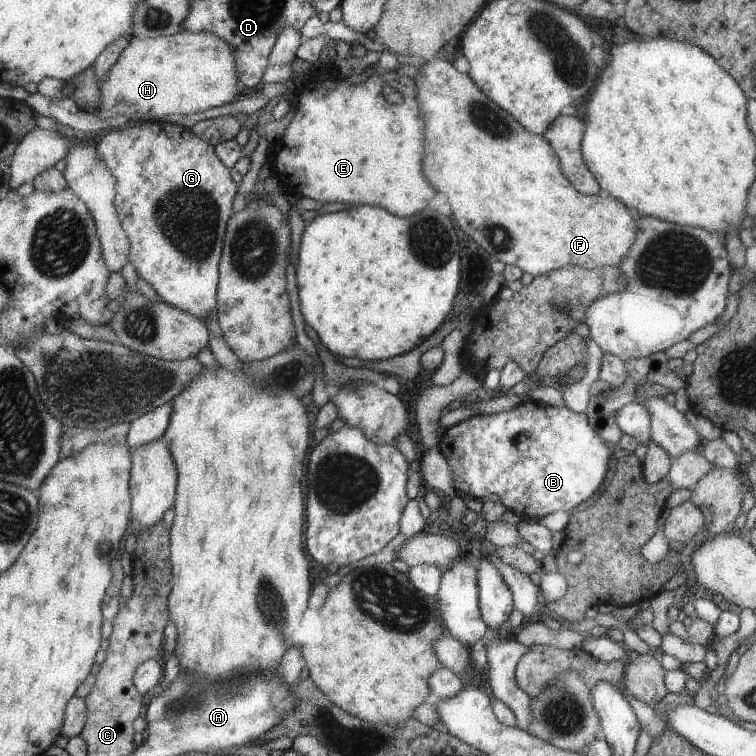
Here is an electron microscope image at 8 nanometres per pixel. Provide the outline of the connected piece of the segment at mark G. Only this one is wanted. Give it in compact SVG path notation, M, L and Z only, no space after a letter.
M144 120L121 129L107 130L97 138L96 146L99 157L117 180L115 207L121 225L129 235L128 260L162 301L206 323L210 316L216 316L218 262L221 262L222 240L225 240L224 232L236 196L232 170L218 158L211 143L195 135L190 128L165 120Z

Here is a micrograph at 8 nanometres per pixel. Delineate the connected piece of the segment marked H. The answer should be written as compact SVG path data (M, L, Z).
M180 30L167 37L140 39L131 37L126 48L122 50L119 60L110 69L105 81L98 82L102 94L100 115L103 119L114 115L151 114L155 120L168 114L194 114L209 108L222 106L239 98L238 62L233 46L217 34L206 31Z

